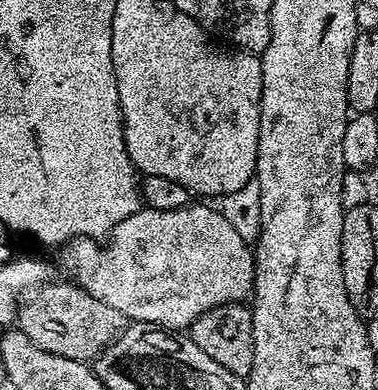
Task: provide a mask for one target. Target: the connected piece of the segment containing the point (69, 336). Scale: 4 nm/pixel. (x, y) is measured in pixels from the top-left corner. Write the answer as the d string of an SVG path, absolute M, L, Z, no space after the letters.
M51 280L39 285L29 294L30 302L19 308L16 313L16 325L36 347L52 351L52 355L64 355L64 359L76 359L87 363L93 362L125 331L127 319L116 307L100 303L88 291L76 283Z

